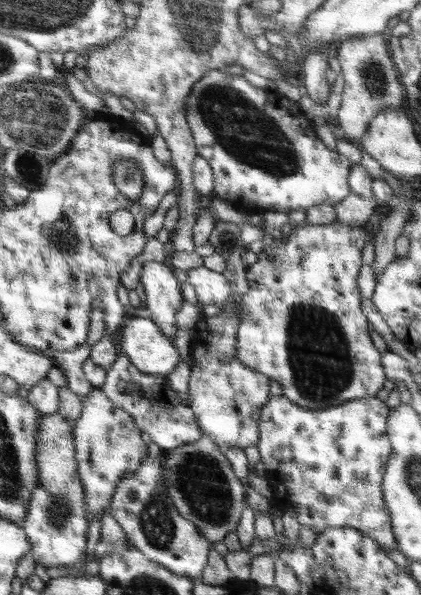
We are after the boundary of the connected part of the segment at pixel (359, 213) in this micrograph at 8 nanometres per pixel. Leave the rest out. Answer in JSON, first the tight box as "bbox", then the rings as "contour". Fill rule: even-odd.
{"bbox":[333,195,383,226],"contour":[[[348,195],[342,202],[338,202],[333,206],[336,212],[335,221],[339,221],[344,225],[362,226],[374,215],[378,210],[383,208],[376,198],[364,198],[360,195]]]}

